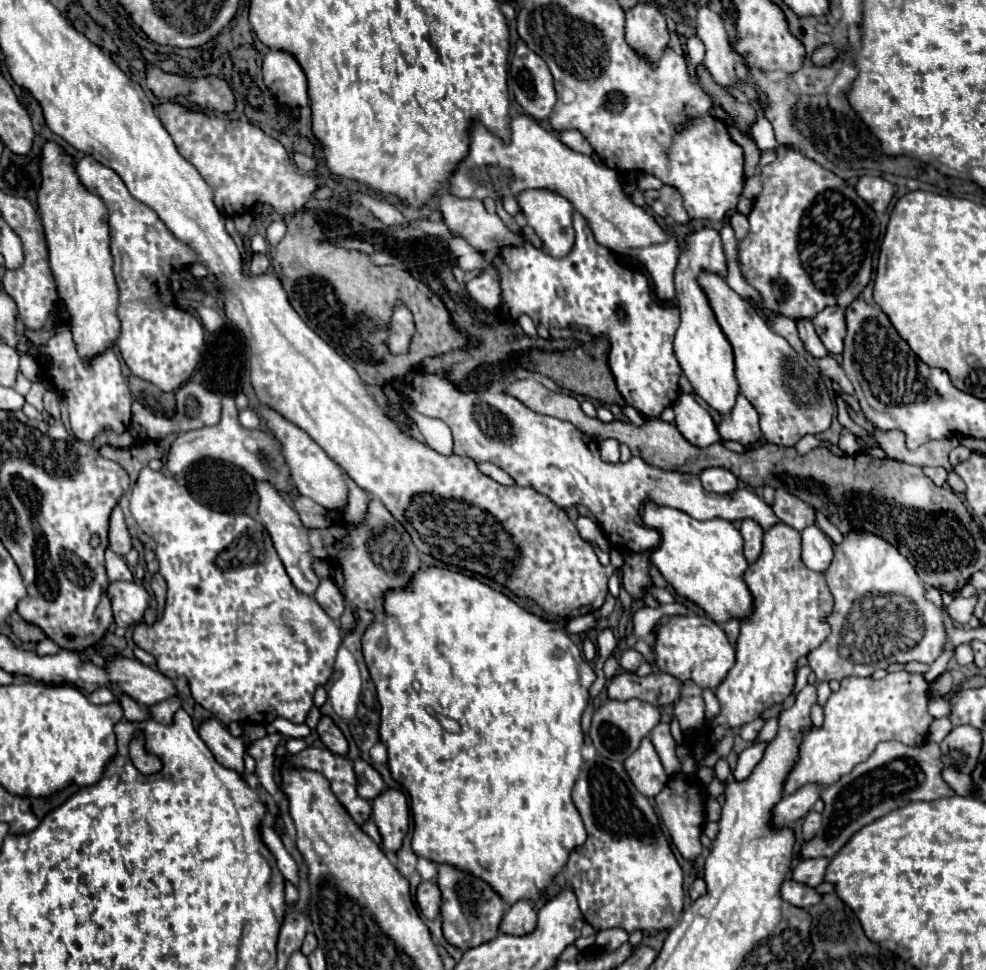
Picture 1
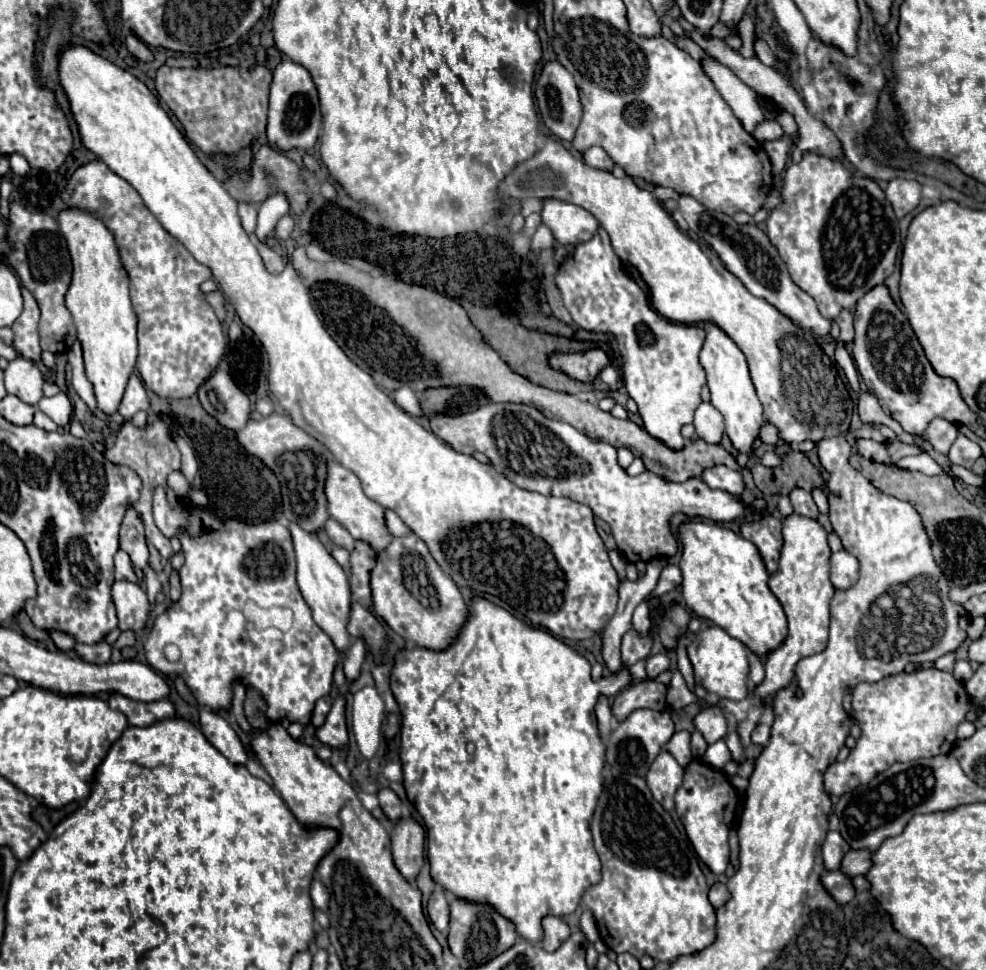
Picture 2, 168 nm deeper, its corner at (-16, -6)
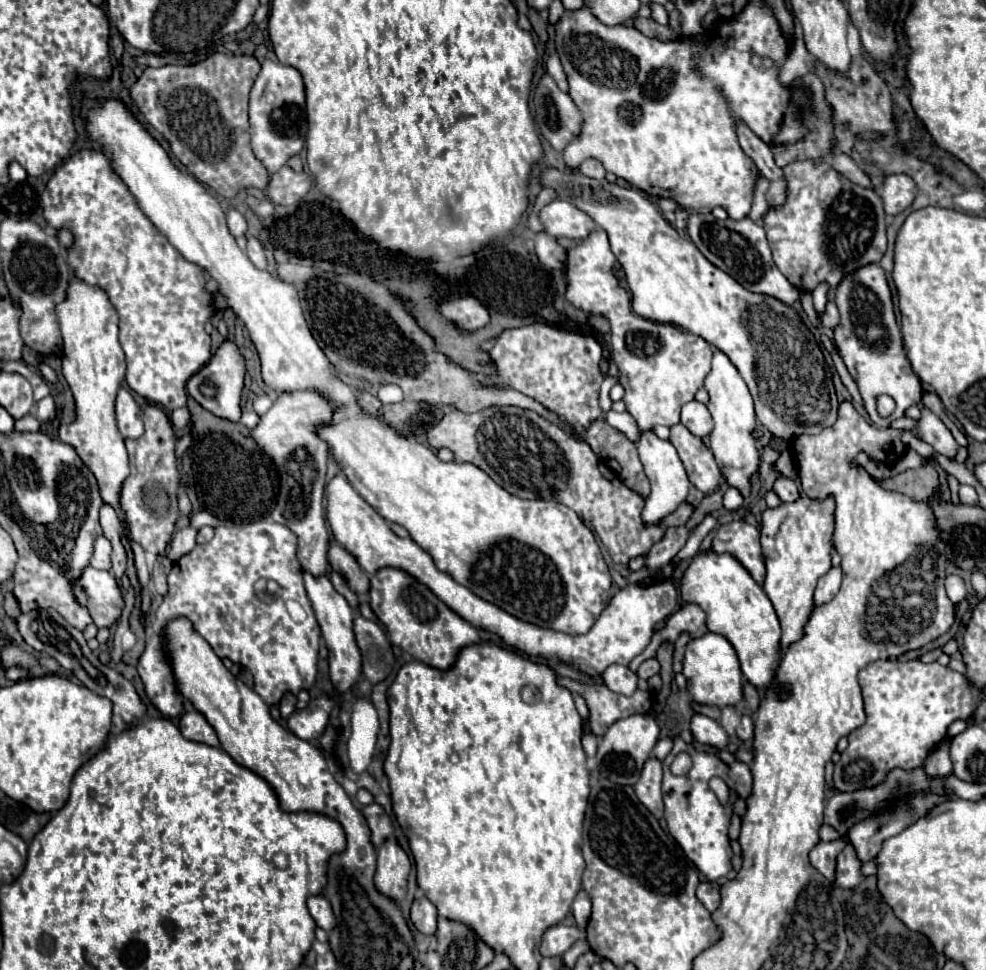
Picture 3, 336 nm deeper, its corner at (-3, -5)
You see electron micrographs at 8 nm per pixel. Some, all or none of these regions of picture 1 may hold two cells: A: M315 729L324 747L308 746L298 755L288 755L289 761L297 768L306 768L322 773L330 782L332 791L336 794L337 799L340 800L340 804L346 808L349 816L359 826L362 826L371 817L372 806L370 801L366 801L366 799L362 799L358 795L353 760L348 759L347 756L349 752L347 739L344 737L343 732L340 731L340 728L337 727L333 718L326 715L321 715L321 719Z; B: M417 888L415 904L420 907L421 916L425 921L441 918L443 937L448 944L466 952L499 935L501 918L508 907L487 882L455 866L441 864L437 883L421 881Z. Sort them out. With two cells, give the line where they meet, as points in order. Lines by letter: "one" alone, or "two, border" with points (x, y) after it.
A: two, border (324, 747), (337, 754), (346, 756)
B: two, border (437, 883), (441, 897), (439, 917)

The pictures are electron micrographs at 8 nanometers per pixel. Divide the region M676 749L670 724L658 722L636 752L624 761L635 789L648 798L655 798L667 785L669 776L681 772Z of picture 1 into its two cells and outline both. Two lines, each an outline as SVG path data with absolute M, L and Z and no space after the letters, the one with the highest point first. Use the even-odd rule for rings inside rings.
M658 722L658 725L652 729L648 738L656 748L656 753L658 753L667 775L672 776L681 772L681 764L676 755L677 744L671 735L670 724Z
M648 737L642 740L636 752L623 765L635 789L648 798L655 798L669 780L656 748Z

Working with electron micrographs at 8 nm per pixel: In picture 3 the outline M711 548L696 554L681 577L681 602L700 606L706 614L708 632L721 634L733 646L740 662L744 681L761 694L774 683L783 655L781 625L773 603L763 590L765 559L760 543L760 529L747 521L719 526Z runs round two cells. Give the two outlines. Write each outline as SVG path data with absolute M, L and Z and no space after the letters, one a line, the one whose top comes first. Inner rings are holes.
M734 521L719 526L713 536L711 550L716 554L729 553L736 558L753 580L762 586L766 576L765 559L760 543L760 529L747 521Z
M711 549L696 554L686 570L680 579L681 602L700 606L706 614L708 632L721 634L733 646L744 681L761 694L767 693L777 675L783 649L781 625L763 587L731 554L716 554Z

